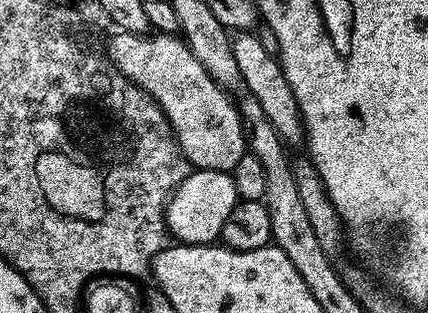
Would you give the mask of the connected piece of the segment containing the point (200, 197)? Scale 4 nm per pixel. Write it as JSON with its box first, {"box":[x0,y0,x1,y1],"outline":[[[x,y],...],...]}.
{"box":[164,168,237,245],"outline":[[[193,168],[168,199],[164,210],[166,228],[177,242],[211,245],[219,238],[237,203],[236,184],[231,173]]]}

